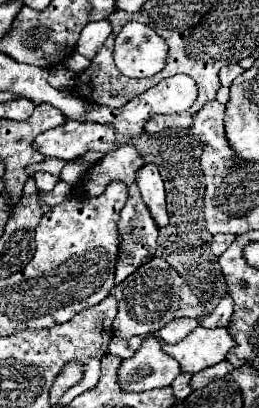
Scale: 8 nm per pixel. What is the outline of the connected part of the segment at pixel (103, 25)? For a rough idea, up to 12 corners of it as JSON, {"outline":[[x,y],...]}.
{"outline":[[107,18],[89,22],[76,51],[91,60],[111,34]]}

